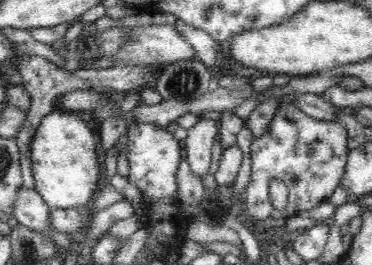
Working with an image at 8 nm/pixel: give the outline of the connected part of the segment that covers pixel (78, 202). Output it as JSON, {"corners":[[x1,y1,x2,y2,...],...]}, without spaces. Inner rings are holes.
{"corners":[[51,110,38,125,33,139,31,149,30,168,35,180,35,190,42,195,45,203,51,207,49,218,50,227,55,231,73,235,75,232,84,230,87,225,88,214,85,212,90,205,92,197,98,190,99,179,101,179,101,167,97,162,97,151,93,131,85,121,74,115,73,111]]}

